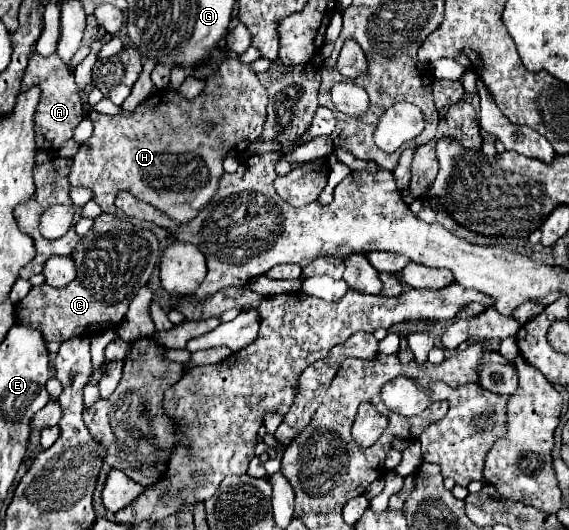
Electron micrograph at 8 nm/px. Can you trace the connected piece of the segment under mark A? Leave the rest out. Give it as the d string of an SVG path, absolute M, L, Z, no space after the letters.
M37 53L31 55L29 67L25 73L25 85L21 89L29 87L39 87L41 89L41 101L37 105L35 113L35 141L37 149L49 151L59 147L63 141L73 137L73 129L83 121L83 109L77 93L77 85L65 63L57 55L41 57Z

